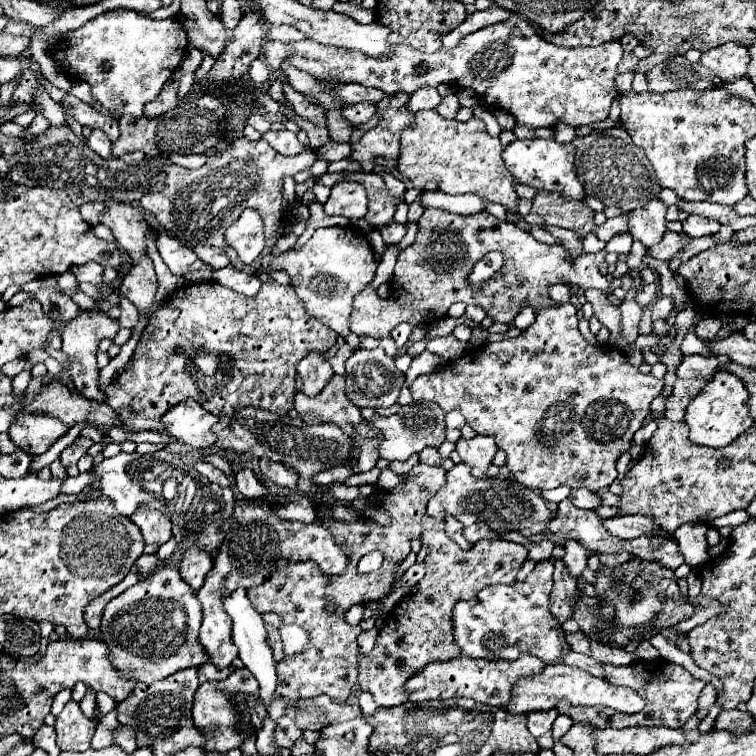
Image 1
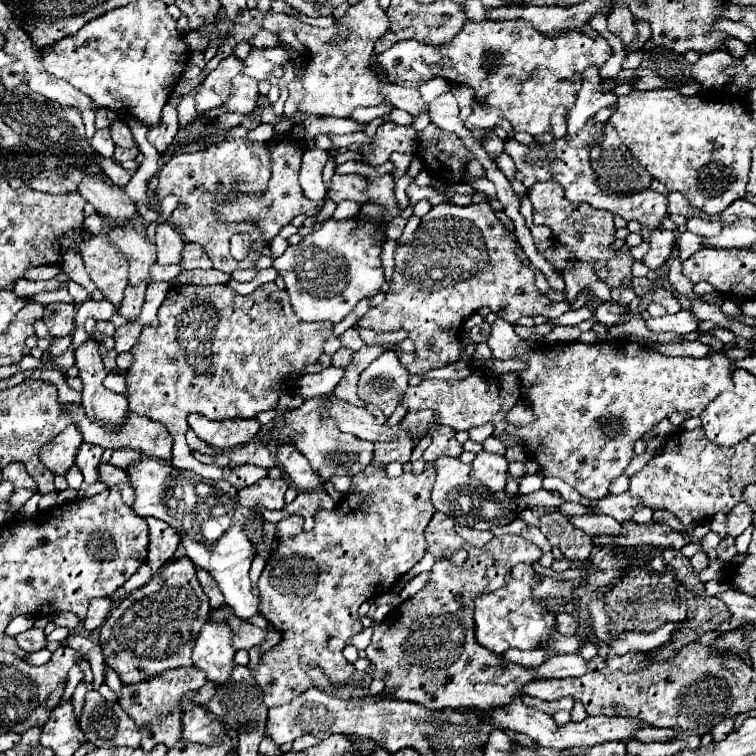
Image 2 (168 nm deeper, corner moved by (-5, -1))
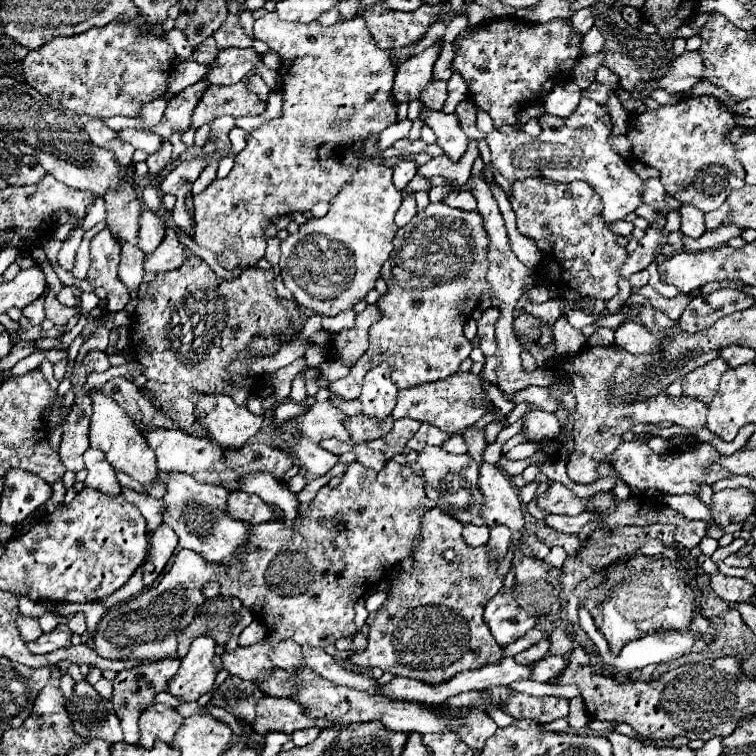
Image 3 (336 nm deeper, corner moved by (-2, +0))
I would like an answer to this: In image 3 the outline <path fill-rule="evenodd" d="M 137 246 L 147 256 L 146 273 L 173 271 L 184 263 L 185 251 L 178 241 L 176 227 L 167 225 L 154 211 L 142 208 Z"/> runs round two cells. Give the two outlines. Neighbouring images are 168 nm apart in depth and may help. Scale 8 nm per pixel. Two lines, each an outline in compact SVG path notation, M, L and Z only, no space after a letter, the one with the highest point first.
M145 208L140 213L139 225L137 246L148 256L164 240L168 225L154 211Z
M168 225L164 240L146 257L143 269L146 273L155 274L173 271L184 263L184 259L185 251L183 244L178 241L176 227Z

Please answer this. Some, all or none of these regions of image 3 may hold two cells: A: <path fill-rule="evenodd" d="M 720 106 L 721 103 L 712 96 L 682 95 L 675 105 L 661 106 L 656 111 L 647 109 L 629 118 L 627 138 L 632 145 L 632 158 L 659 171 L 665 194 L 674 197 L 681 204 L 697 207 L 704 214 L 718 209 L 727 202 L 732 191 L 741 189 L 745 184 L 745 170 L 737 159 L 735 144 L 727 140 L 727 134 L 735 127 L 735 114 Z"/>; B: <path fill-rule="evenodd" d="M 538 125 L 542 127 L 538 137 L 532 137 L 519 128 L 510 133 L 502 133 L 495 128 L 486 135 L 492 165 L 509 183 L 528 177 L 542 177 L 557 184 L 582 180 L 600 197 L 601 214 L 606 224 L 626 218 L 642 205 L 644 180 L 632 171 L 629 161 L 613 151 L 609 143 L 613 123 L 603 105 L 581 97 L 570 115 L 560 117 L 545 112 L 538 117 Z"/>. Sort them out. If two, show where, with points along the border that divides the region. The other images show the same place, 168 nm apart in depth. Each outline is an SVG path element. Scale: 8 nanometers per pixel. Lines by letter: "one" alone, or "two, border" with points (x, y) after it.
A: one
B: one

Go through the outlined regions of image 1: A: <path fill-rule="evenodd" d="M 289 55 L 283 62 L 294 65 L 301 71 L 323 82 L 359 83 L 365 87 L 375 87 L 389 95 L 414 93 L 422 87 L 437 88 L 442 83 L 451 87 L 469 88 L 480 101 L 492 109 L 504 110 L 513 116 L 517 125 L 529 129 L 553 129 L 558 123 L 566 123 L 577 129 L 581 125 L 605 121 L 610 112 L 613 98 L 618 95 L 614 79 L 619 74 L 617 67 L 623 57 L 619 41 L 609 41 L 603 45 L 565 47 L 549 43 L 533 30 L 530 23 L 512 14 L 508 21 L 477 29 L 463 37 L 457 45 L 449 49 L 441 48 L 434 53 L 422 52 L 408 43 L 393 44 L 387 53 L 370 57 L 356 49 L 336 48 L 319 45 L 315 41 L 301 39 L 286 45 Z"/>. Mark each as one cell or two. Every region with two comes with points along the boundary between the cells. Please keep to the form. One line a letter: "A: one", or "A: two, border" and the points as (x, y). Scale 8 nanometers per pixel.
A: one

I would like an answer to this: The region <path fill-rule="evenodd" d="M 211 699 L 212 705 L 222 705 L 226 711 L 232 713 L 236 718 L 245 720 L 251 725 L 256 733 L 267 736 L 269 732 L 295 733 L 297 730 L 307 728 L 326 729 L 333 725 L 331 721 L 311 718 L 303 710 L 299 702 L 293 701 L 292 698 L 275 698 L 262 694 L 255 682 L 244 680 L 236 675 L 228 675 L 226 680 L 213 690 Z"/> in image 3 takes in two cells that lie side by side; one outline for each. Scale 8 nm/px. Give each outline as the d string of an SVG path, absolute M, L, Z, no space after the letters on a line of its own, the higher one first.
M228 675L213 693L210 702L212 705L222 705L226 711L248 724L255 720L255 707L263 696L255 682L244 680L236 675Z
M266 695L259 699L255 707L256 717L251 728L262 736L269 732L295 733L307 728L326 729L333 725L331 721L311 718L299 702L292 698L275 698Z

